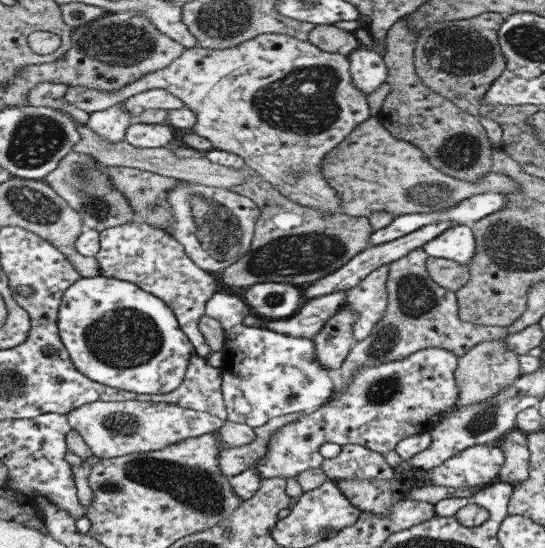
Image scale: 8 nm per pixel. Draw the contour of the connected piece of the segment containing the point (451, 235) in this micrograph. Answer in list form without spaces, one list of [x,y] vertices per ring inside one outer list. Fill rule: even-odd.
[[[455,224],[422,248],[428,256],[450,259],[468,267],[475,255],[476,243],[471,227]]]

